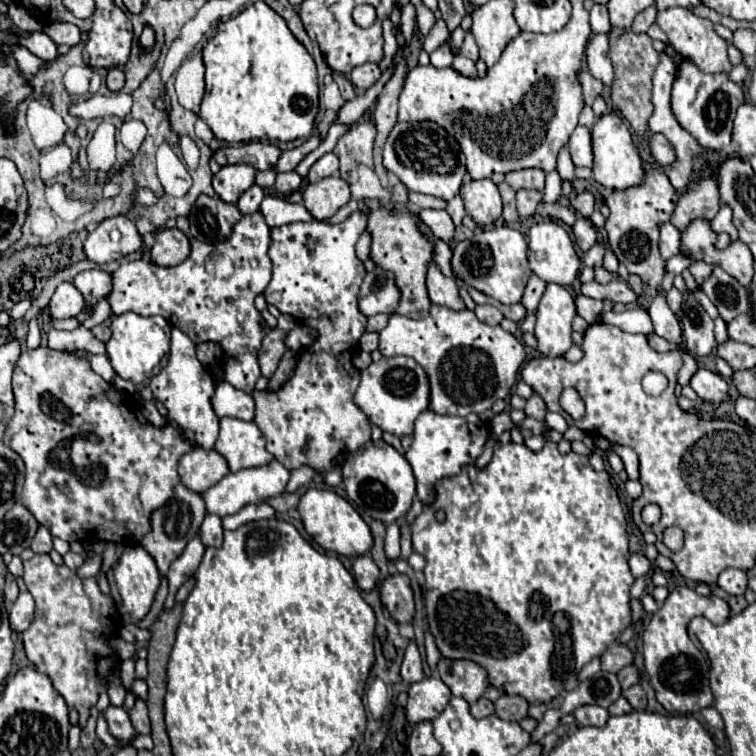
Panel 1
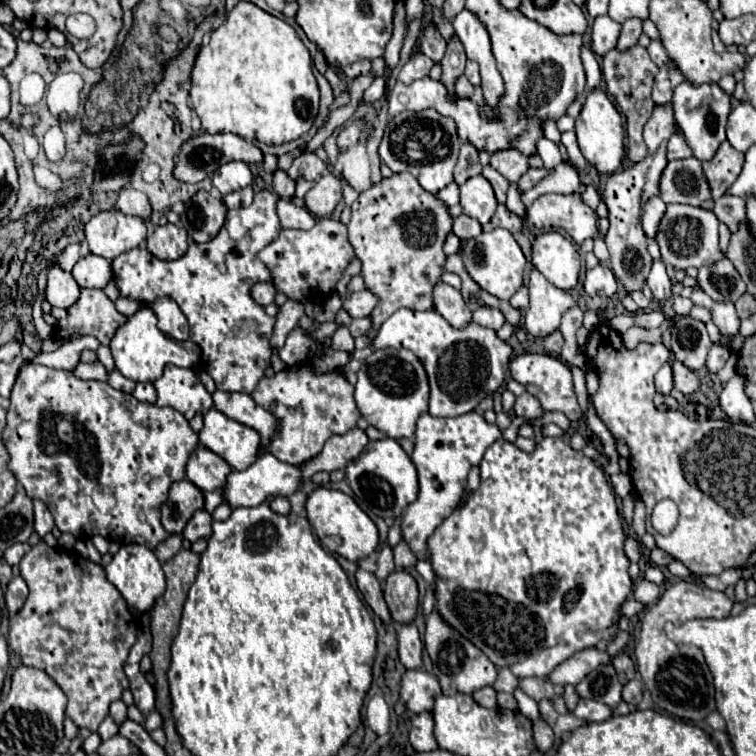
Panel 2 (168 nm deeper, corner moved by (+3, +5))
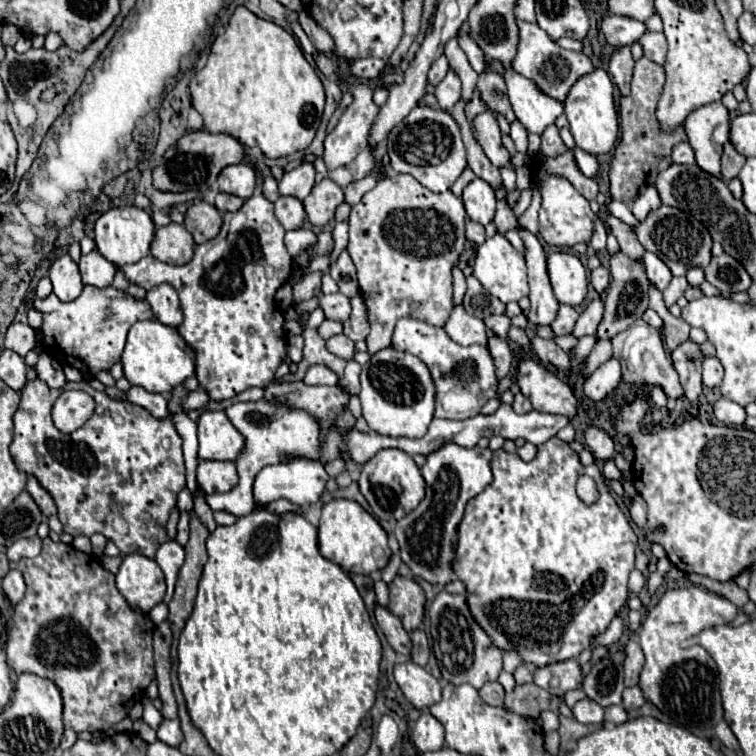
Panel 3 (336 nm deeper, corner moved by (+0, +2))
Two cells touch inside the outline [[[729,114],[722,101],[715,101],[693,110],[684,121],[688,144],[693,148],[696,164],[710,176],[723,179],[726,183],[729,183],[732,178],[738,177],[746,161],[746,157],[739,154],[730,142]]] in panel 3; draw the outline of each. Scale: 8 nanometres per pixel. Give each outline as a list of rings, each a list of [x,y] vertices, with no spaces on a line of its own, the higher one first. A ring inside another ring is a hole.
[[[715,101],[705,104],[702,108],[693,110],[684,121],[684,127],[688,136],[688,144],[693,148],[696,164],[700,166],[710,176],[722,179],[722,169],[720,160],[726,142],[730,141],[730,120],[729,111],[722,101]]]
[[[730,141],[726,142],[720,160],[723,181],[729,183],[732,178],[738,177],[745,161],[746,157],[739,154]]]

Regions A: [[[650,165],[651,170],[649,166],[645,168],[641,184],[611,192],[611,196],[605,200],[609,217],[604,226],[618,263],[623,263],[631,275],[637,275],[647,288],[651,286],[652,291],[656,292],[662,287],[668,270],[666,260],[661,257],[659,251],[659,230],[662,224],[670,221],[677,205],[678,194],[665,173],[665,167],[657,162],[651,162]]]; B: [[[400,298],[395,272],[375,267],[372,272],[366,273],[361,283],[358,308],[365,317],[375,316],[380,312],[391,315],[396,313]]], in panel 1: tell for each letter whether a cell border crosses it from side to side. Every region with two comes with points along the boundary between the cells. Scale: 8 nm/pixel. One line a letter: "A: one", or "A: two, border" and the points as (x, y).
A: one
B: one

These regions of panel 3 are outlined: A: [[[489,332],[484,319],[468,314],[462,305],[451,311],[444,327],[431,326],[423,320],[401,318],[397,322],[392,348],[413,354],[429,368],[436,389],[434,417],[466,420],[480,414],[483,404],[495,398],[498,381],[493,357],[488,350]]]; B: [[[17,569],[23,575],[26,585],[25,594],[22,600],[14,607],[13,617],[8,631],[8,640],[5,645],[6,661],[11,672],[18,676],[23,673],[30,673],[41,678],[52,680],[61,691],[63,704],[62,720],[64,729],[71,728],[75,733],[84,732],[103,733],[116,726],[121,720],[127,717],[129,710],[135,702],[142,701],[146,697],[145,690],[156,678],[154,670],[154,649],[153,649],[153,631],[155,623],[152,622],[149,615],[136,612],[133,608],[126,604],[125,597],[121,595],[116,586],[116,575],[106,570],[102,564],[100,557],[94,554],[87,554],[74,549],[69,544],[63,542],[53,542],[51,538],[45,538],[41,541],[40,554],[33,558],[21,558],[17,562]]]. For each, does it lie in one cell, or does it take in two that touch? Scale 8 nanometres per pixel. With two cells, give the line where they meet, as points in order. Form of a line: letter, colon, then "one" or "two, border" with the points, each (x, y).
A: two, border (444, 327), (443, 329), (446, 334), (461, 345), (466, 346), (478, 343), (487, 347)
B: one

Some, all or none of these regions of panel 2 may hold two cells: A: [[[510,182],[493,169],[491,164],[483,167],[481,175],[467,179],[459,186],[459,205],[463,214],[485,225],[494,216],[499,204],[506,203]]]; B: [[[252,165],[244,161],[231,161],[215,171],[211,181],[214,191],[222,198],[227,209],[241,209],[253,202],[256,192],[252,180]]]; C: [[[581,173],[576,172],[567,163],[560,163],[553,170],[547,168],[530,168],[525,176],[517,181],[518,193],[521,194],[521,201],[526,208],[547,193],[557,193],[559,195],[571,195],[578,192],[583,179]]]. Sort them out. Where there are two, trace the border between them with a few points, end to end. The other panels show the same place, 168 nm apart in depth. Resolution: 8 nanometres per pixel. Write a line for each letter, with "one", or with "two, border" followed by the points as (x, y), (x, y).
A: two, border (481, 175), (493, 189), (498, 204)
B: two, border (253, 185), (248, 184), (238, 190), (233, 190), (220, 196)
C: two, border (551, 170), (533, 187), (521, 194)

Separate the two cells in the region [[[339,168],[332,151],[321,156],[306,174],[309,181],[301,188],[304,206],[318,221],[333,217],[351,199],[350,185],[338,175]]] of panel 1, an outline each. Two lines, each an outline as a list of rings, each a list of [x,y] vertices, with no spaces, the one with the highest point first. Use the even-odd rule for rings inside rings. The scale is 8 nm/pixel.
[[[333,151],[328,152],[311,166],[308,174],[306,174],[307,180],[309,180],[308,183],[315,183],[323,178],[338,175],[339,168],[340,163],[337,155]]]
[[[340,175],[306,183],[301,191],[305,208],[318,221],[333,217],[351,199],[350,185]]]

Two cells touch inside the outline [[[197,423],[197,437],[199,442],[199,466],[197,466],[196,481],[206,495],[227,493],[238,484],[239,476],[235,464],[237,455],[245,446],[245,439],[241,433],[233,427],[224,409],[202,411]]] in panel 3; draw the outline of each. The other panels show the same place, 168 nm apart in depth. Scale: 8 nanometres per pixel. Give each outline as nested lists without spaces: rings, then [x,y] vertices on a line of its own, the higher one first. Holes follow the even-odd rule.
[[[224,409],[202,411],[197,423],[199,461],[235,461],[245,439],[233,427]]]
[[[201,460],[198,463],[196,481],[204,494],[227,493],[238,484],[234,461]]]

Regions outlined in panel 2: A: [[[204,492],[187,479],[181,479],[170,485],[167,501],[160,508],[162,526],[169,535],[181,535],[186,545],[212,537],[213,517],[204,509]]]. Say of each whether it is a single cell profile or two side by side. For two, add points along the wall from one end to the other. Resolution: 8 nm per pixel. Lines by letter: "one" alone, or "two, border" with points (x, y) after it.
A: two, border (203, 508), (199, 508), (190, 517), (181, 534)

